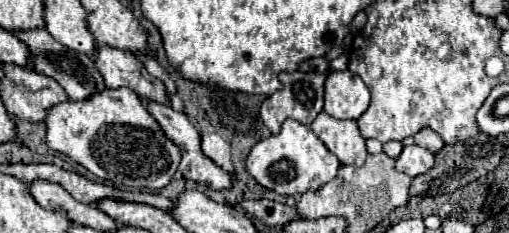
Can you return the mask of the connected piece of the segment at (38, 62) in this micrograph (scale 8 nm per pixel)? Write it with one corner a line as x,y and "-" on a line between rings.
28,29
28,31
18,31
16,33
18,39
26,41
26,45
30,45
30,51
34,53
34,71
38,73
44,73
52,79
56,79
66,95
72,99
72,101
86,101
88,97
96,95
96,93
102,93
106,89
104,85
104,77
100,75
96,63
92,57
88,55
82,55
78,51
72,51
72,49
66,49
64,45
60,45
46,29

